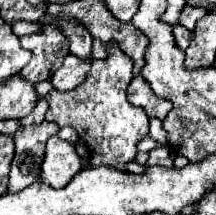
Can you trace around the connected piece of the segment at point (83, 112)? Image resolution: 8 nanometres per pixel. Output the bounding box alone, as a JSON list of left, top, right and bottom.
[45,44,149,172]

